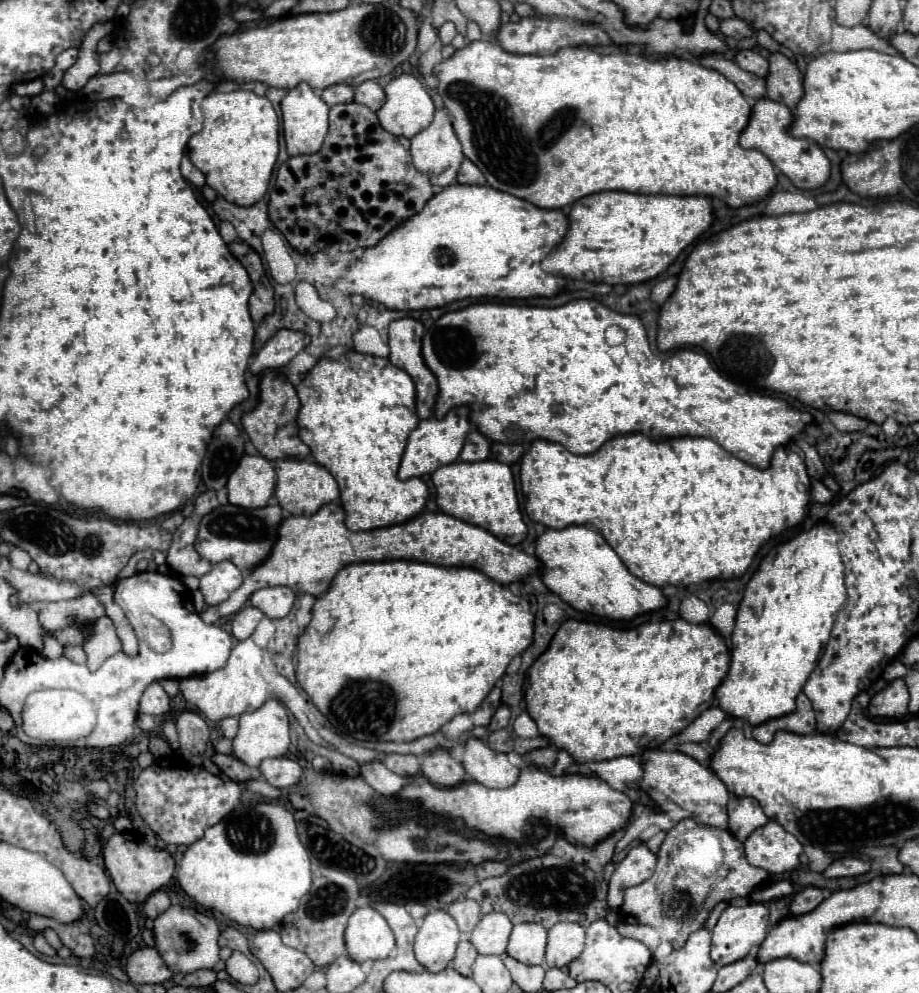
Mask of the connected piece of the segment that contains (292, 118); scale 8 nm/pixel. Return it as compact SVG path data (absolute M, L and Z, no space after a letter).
M299 84L281 100L281 112L283 112L283 132L287 142L289 156L299 154L315 154L319 152L327 130L329 130L329 106L323 102L323 98L309 88L309 84Z

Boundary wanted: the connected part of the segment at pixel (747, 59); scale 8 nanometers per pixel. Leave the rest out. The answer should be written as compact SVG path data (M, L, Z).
M741 50L737 56L735 56L735 62L747 70L747 72L753 72L757 76L767 76L769 74L769 60L763 58L761 54L753 52L753 50Z

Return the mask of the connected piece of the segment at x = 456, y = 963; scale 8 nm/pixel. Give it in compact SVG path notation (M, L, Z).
M461 942L461 944L457 946L457 954L455 954L451 966L453 966L459 974L463 974L463 976L471 976L471 964L475 962L477 956L479 956L479 954L477 954L477 950L473 948L471 942Z

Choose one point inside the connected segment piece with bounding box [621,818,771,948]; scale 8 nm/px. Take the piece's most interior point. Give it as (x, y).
(709, 863)

